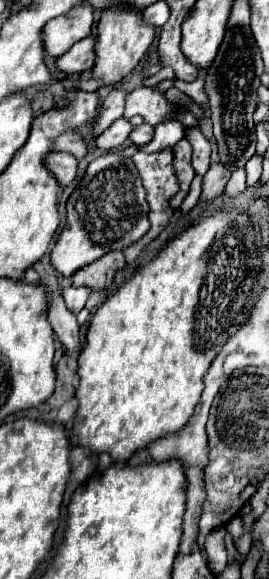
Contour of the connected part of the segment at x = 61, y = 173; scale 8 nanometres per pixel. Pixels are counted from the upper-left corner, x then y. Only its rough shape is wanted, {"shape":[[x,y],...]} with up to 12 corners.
{"shape":[[50,152],[46,168],[60,186],[76,178],[72,154]]}

